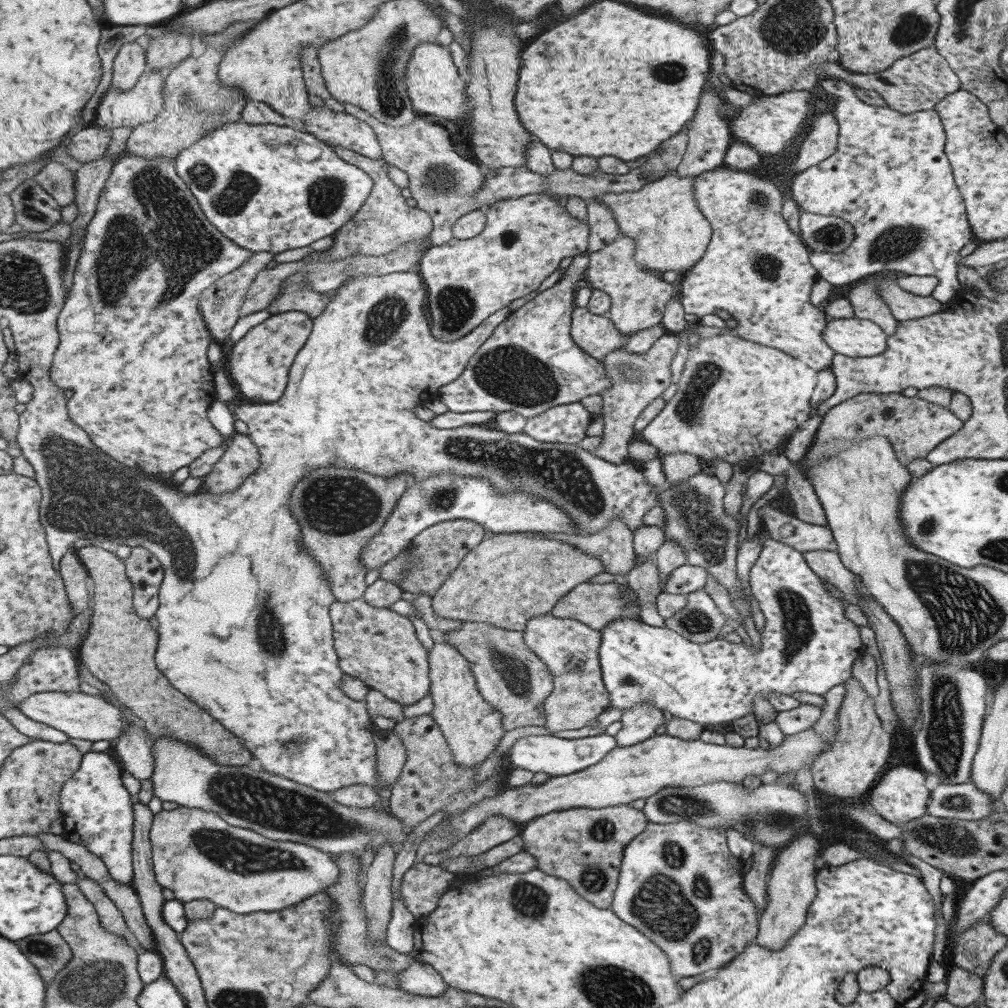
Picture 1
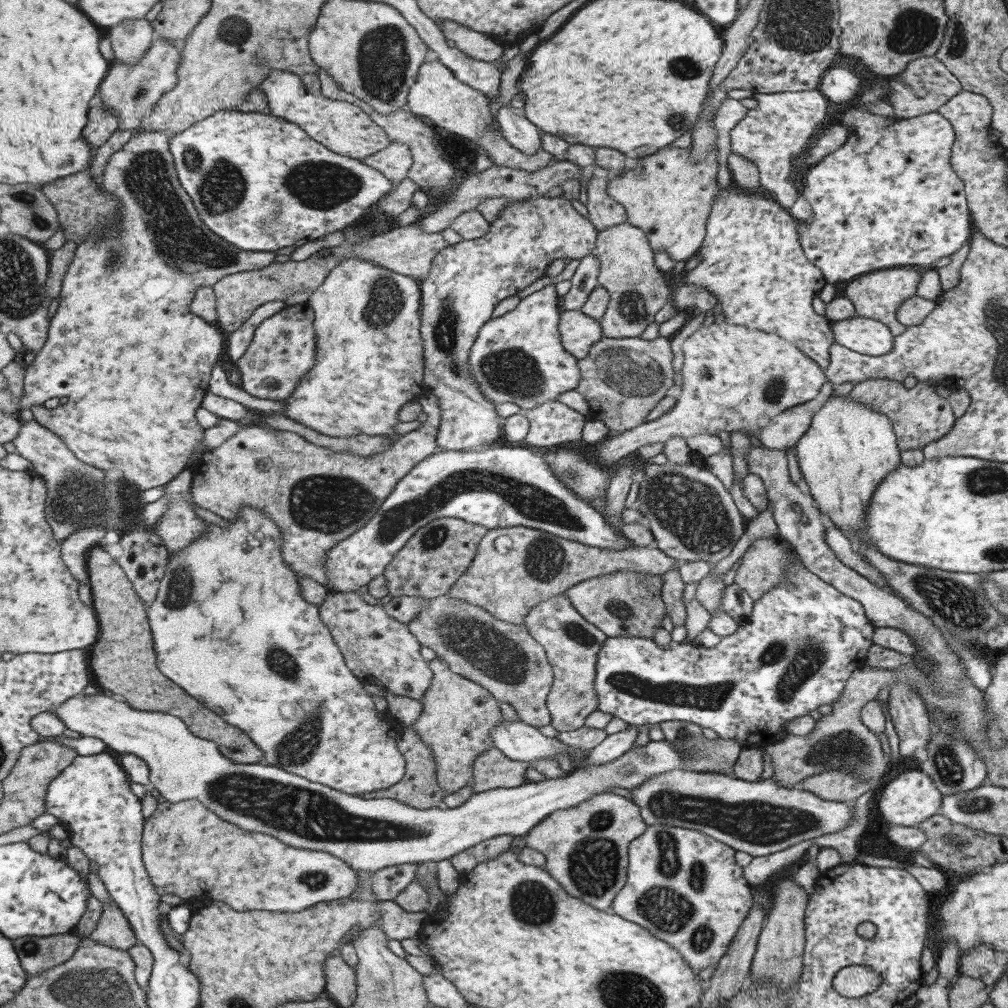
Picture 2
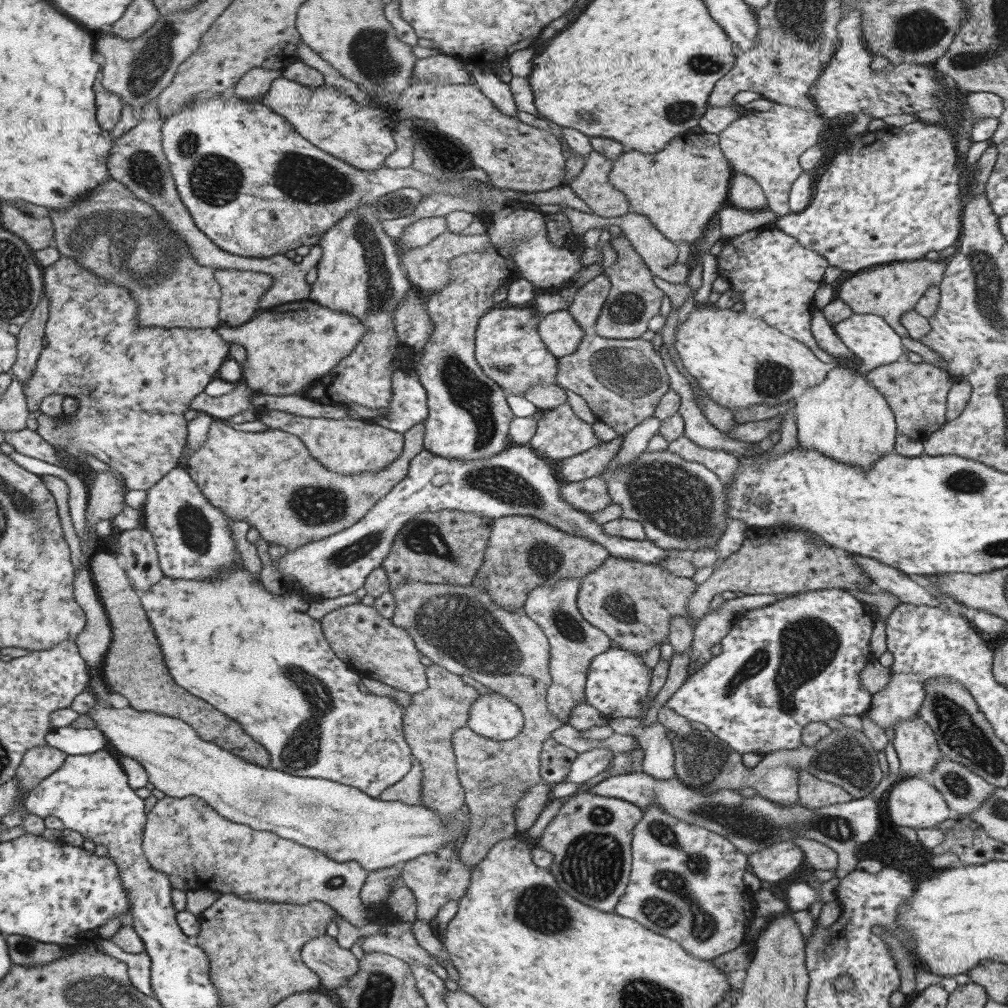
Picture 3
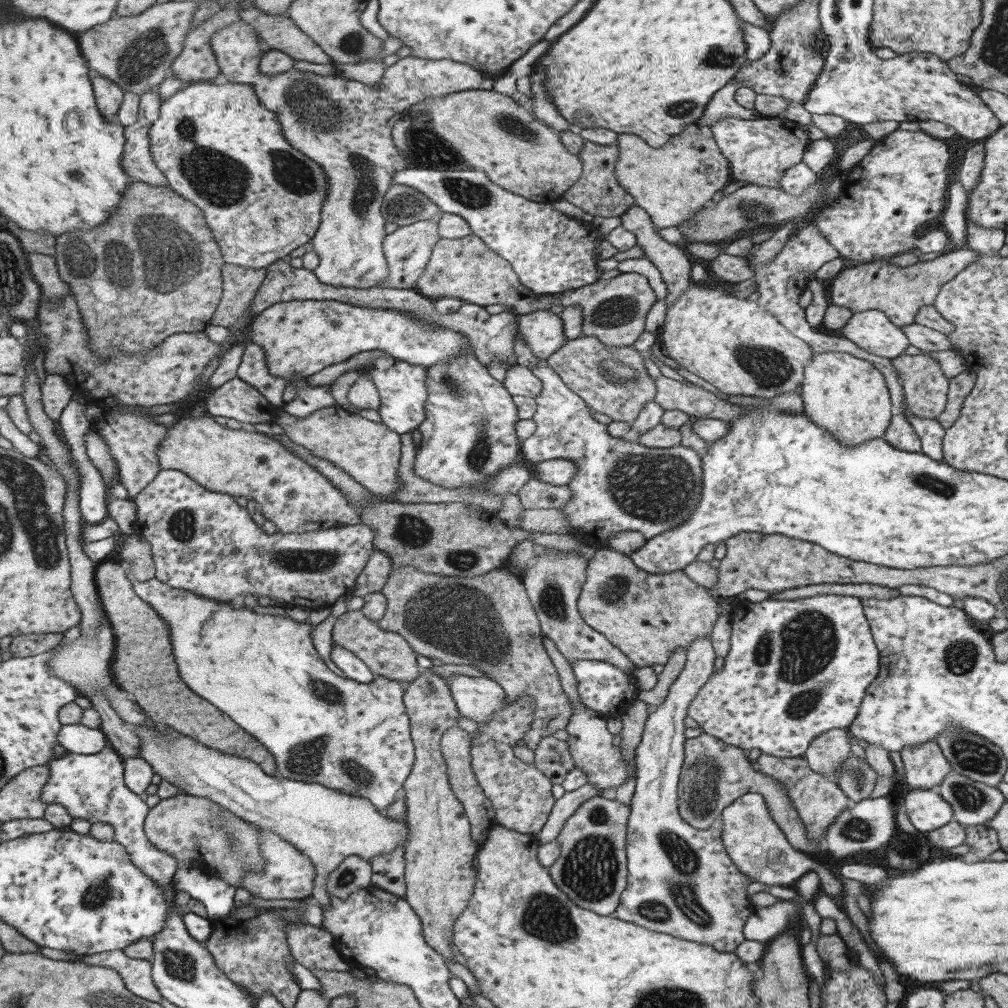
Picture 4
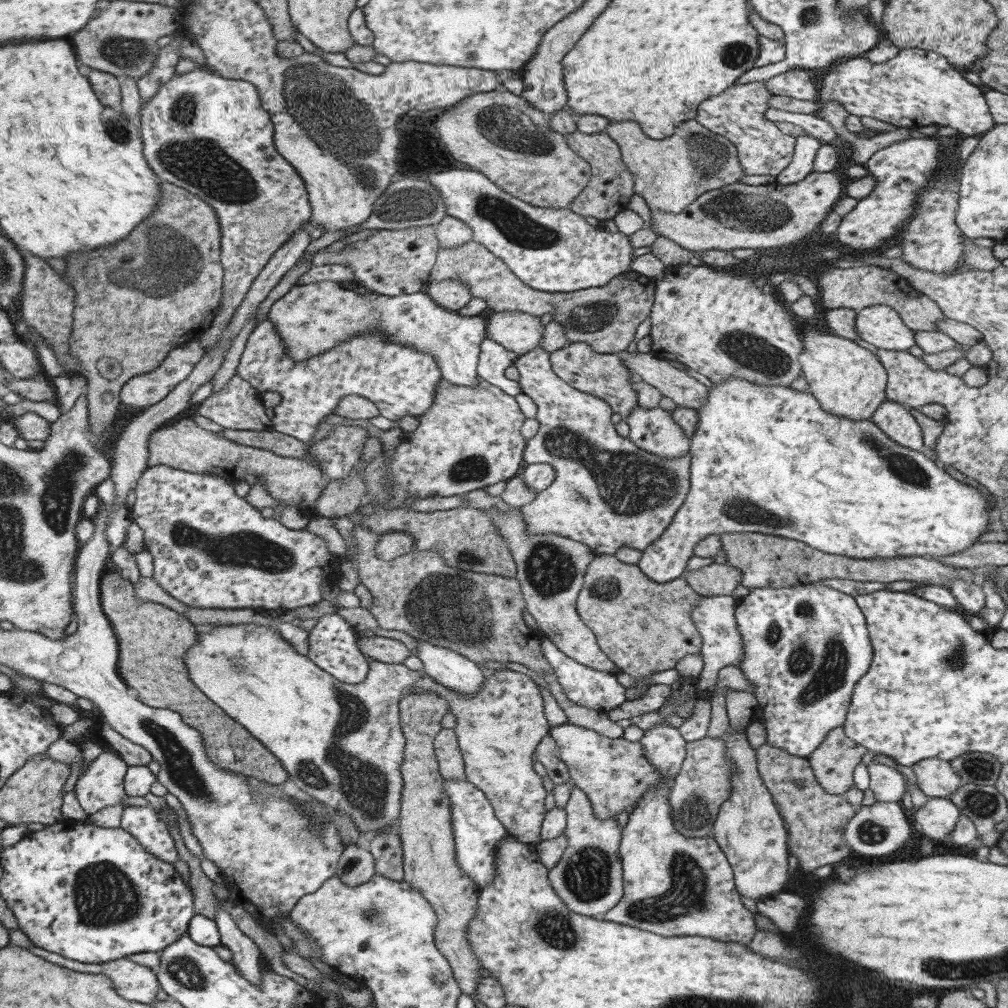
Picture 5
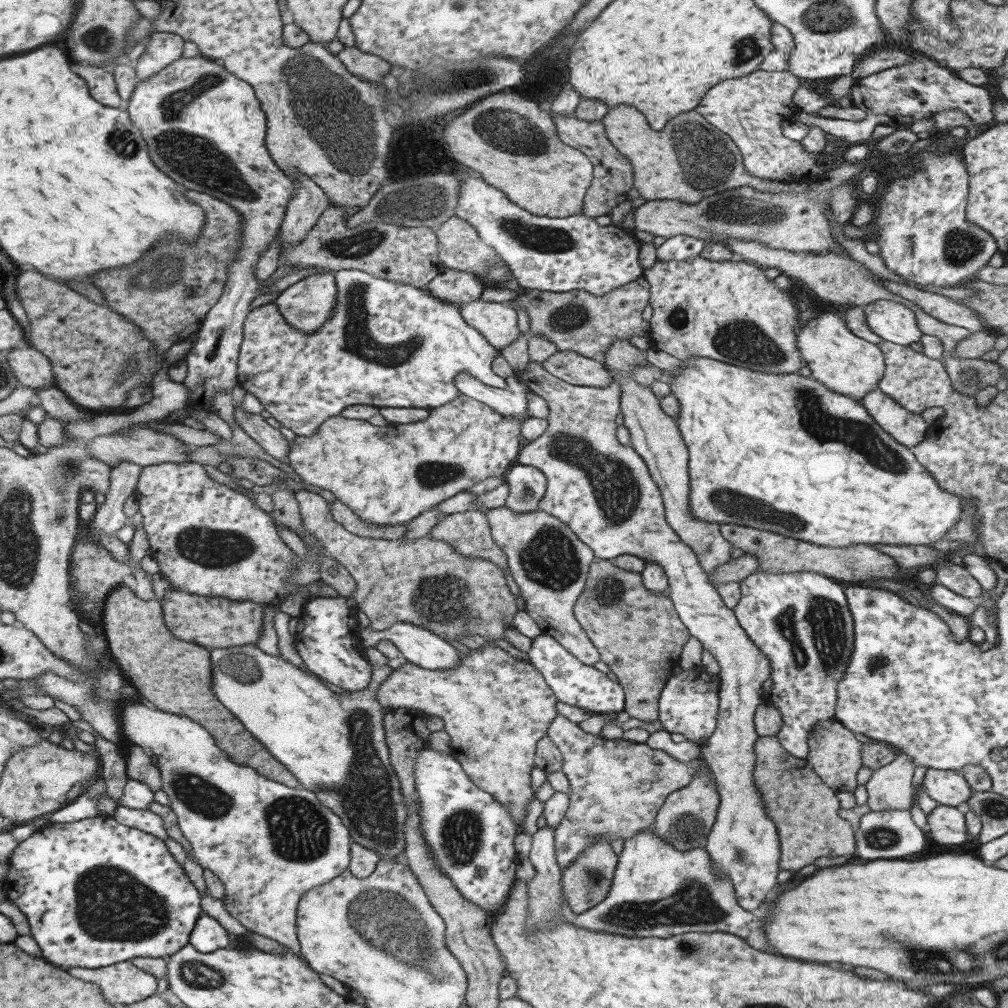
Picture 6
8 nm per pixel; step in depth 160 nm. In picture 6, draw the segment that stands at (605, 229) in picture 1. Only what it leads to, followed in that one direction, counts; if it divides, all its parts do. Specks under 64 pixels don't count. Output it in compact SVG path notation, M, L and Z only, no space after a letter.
M573 114L550 118L553 119L559 140L582 152L592 164L593 178L583 199L582 215L593 219L603 214L609 215L613 206L623 202L627 191L631 190L633 175L630 162L608 141L604 126L599 120L583 121Z

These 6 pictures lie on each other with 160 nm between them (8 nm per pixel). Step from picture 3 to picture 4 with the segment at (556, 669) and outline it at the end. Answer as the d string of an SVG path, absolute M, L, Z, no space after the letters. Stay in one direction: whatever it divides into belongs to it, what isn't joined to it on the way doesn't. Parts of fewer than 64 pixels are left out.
M548 549L532 558L522 575L522 583L535 611L543 637L547 637L568 662L603 661L622 671L633 669L634 664L617 650L601 633L591 628L578 613L576 600L585 580L588 561L576 552L560 552Z

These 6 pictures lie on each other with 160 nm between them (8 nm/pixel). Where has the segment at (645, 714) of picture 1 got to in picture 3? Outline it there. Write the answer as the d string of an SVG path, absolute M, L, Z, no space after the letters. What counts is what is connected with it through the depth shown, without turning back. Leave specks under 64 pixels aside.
M593 748L593 750L587 750L581 754L577 753L564 781L583 784L608 766L608 762L612 760L612 754L612 750L608 748Z

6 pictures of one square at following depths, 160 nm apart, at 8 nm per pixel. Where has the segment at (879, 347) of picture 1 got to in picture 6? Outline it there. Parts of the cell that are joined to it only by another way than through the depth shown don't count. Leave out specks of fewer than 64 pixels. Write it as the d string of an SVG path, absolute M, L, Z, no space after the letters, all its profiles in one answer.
M877 300L863 306L861 310L869 330L884 341L908 346L921 338L922 332L916 325L911 308L901 303Z

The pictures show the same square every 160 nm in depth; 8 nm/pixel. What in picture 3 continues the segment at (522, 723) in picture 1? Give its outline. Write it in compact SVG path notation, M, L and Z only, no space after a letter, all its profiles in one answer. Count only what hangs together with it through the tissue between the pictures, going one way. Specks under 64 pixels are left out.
M409 581L405 584L398 584L394 590L389 590L389 592L391 592L391 594L395 597L394 613L390 618L390 621L394 623L395 626L402 627L403 630L407 631L407 634L411 635L411 638L414 639L414 645L418 647L421 654L427 656L427 658L429 658L433 664L442 666L445 670L447 670L447 672L456 674L458 676L469 676L469 678L473 678L475 682L479 682L479 684L483 684L483 686L486 686L494 692L498 692L501 696L508 698L513 704L517 705L517 709L520 711L520 714L523 718L523 727L521 727L521 733L517 734L517 737L507 741L484 740L481 736L478 736L478 734L469 732L467 727L459 728L457 731L455 731L455 733L451 734L451 750L453 750L453 757L455 757L455 770L457 772L457 779L459 780L459 784L464 792L465 806L467 806L469 814L482 818L485 823L482 827L482 830L478 832L471 830L471 832L467 834L467 840L461 844L461 846L465 846L465 848L459 848L459 862L472 867L474 864L482 861L485 855L487 855L487 851L489 851L497 842L499 842L499 840L516 836L517 828L514 825L514 812L512 811L514 810L514 804L516 803L516 800L520 799L520 795L524 794L526 791L525 789L529 789L529 787L535 785L535 783L541 782L541 778L538 774L538 757L541 751L541 746L545 740L550 738L551 732L553 732L553 730L561 728L561 726L565 725L563 721L559 721L559 719L557 719L557 716L551 715L551 712L549 712L549 709L546 707L545 694L548 686L550 685L550 674L548 671L548 648L550 646L548 645L548 640L543 634L541 628L539 628L539 626L537 626L537 624L535 624L535 622L533 622L524 613L522 606L520 606L517 610L503 610L502 606L497 606L489 598L489 595L482 586L474 586L473 584L453 585Z

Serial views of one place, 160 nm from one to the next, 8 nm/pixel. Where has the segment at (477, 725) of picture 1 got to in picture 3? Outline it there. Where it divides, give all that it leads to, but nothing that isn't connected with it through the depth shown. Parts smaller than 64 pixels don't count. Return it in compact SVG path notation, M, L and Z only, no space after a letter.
M427 666L426 678L430 685L415 693L404 709L403 731L412 758L421 765L421 796L419 805L437 811L449 820L459 814L464 802L464 792L457 779L456 762L451 750L451 734L466 727L471 703L480 695L475 688L463 683L459 676L447 672L442 666Z

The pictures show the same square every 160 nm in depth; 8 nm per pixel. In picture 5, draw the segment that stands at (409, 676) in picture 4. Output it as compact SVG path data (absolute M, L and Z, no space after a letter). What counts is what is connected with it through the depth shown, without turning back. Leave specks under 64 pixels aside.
M360 632L359 646L362 646L362 653L379 662L390 662L391 664L402 664L409 656L409 650L399 640L383 636L369 636Z

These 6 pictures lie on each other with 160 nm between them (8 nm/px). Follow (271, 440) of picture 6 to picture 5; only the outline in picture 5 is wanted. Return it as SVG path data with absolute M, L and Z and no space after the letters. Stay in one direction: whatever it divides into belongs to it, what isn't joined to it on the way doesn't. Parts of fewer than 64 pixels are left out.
M238 375L231 378L223 390L207 397L199 405L197 412L225 429L273 430L272 418L267 416L258 390Z

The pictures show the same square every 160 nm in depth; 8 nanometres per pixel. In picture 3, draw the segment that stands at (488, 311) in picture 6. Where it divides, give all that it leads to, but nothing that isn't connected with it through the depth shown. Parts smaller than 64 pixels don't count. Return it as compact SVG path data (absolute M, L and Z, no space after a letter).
M565 310L543 315L536 329L548 352L556 359L571 354L584 335L584 330Z

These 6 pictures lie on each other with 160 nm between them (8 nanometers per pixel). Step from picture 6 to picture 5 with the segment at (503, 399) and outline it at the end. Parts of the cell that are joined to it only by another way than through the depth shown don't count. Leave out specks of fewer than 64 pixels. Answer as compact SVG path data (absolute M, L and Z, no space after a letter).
M339 282L295 285L291 293L275 302L270 321L278 327L290 357L299 361L315 358L338 348L344 341L364 332L382 332L386 340L409 343L415 350L433 354L442 370L442 379L451 384L476 385L476 362L486 333L486 316L459 316L439 307L424 292L398 296L361 296Z

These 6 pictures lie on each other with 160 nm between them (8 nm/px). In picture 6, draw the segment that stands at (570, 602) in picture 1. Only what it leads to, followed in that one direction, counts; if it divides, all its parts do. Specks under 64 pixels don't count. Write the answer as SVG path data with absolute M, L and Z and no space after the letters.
M595 559L589 565L582 591L574 602L572 613L597 649L601 662L607 664L609 670L615 674L624 692L623 711L631 718L644 723L656 721L660 692L672 669L678 666L681 649L690 637L666 592L650 593L650 590L643 586L640 573L617 568L609 559Z

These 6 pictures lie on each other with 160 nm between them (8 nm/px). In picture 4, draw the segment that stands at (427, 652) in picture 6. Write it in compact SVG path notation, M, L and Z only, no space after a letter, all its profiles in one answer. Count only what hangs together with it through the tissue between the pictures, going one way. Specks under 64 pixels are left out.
M451 675L446 681L458 714L477 725L489 721L506 702L503 689L490 678Z

